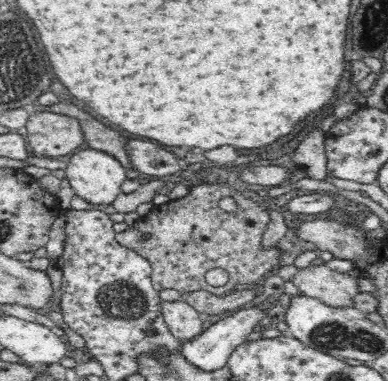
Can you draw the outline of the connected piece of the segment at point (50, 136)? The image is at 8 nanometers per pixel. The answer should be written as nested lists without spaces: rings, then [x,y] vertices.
[[[35,112],[29,114],[26,128],[28,144],[35,156],[65,156],[84,146],[83,131],[75,117]]]

